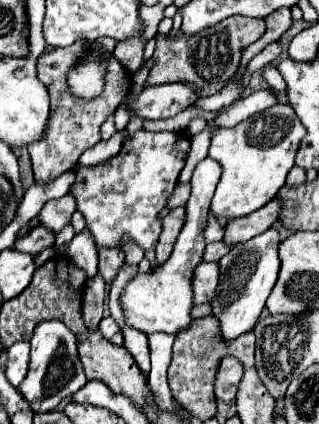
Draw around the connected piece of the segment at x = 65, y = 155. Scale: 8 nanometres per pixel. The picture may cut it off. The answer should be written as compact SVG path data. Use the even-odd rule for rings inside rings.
M87 40L71 44L69 48L55 48L55 52L47 52L47 54L39 56L39 60L37 60L37 78L45 84L45 88L49 92L51 110L49 110L47 130L45 130L43 138L29 144L29 156L31 156L31 164L33 164L35 182L45 184L45 182L61 176L63 172L75 168L83 150L87 150L99 142L101 124L115 112L121 98L131 88L131 78L127 76L127 70L121 64L117 64L115 58L109 58L109 62L107 62L109 72L105 76L105 92L101 96L97 96L97 100L89 100L89 104L85 104L85 100L73 100L73 96L69 96L69 90L65 84L65 72L69 72L69 68L73 68L73 62L77 62L85 54L85 50L87 50Z

